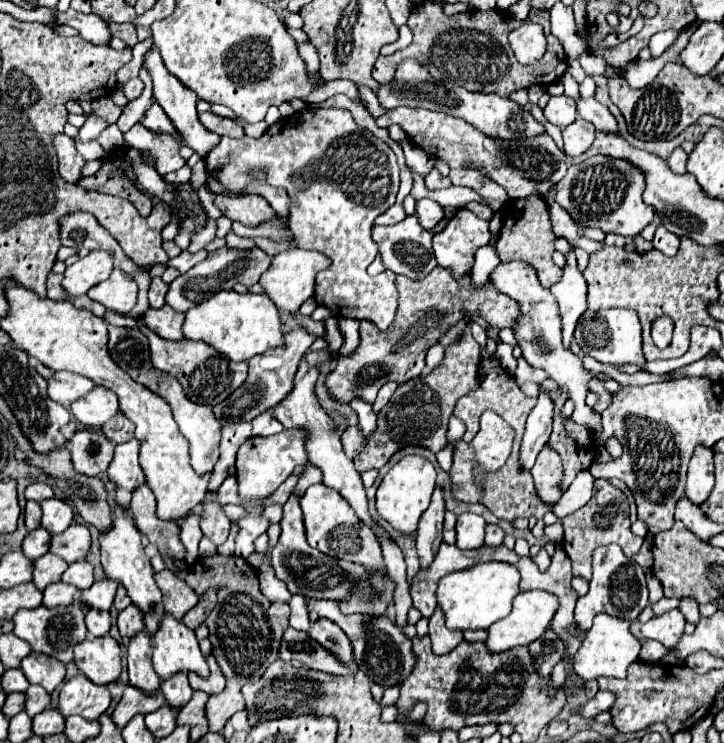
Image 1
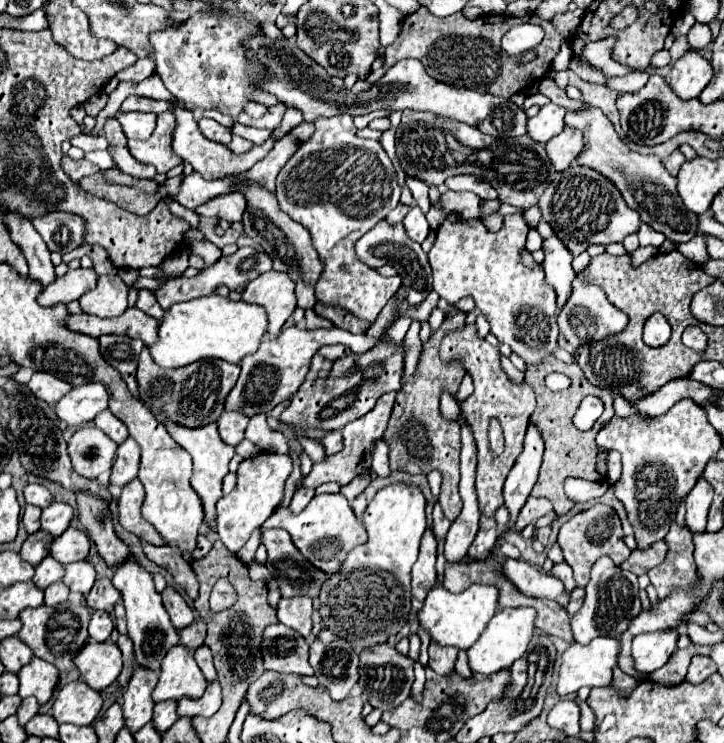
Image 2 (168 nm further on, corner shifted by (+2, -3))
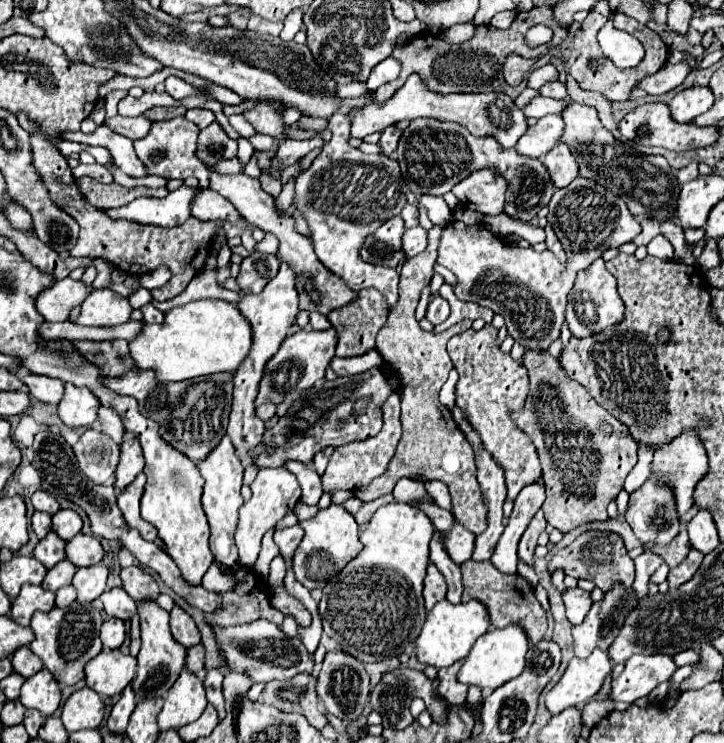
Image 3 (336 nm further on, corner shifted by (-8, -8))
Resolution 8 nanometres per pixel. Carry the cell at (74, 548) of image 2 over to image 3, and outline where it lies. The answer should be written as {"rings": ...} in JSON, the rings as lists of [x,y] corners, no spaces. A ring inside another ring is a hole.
{"rings":[[[75,535],[67,541],[67,559],[75,567],[91,567],[103,559],[103,547],[93,535]]]}

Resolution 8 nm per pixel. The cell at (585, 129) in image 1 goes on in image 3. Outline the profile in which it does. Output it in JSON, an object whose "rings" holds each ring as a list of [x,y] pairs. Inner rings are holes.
{"rings":[[[555,145],[543,157],[543,165],[547,167],[555,187],[567,187],[577,177],[577,161],[567,145]]]}

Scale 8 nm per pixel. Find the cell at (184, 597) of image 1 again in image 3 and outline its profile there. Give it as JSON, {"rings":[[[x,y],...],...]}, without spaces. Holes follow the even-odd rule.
{"rings":[[[173,607],[171,611],[171,635],[175,641],[179,641],[185,649],[191,649],[193,645],[201,643],[201,635],[193,623],[193,619],[181,609],[181,607]]]}

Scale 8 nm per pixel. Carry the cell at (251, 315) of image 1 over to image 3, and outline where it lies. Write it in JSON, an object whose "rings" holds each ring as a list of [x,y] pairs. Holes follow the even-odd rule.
{"rings":[[[201,299],[201,301],[191,301],[183,307],[173,307],[165,313],[161,325],[145,323],[143,329],[137,333],[137,337],[129,341],[129,357],[133,359],[135,369],[139,371],[151,369],[159,383],[185,381],[185,379],[221,373],[221,371],[233,373],[241,365],[249,349],[251,349],[251,327],[247,325],[247,319],[239,313],[239,309],[233,303],[219,301],[219,299]]]}

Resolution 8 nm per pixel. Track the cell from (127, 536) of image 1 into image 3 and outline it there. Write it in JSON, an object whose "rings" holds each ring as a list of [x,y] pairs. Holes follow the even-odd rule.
{"rings":[[[155,601],[139,603],[137,609],[141,615],[141,641],[143,643],[141,643],[141,651],[137,655],[137,673],[135,673],[135,679],[131,681],[131,687],[139,699],[165,697],[185,665],[187,651],[171,637],[167,611],[163,611]]]}

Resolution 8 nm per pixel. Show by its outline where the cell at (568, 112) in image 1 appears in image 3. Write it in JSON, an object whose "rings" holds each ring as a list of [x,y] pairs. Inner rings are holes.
{"rings":[[[545,115],[537,121],[537,125],[525,131],[525,135],[517,141],[515,149],[519,155],[543,159],[547,151],[557,145],[559,133],[563,133],[563,119],[559,115]]]}

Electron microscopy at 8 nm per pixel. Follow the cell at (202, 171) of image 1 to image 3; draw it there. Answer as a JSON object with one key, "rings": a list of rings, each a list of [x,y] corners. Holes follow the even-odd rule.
{"rings":[[[81,177],[75,181],[81,195],[87,197],[87,201],[97,207],[97,209],[109,209],[109,207],[123,207],[127,203],[131,203],[137,197],[165,197],[169,191],[165,187],[151,189],[147,187],[135,187],[125,189],[117,183],[109,183],[103,185],[91,177]]]}

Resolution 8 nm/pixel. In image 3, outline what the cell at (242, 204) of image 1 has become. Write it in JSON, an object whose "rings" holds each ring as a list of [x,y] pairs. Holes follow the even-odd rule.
{"rings":[[[203,189],[193,197],[191,215],[201,219],[201,221],[221,219],[221,221],[235,223],[235,221],[241,219],[235,205],[231,205],[231,201],[227,201],[225,197],[221,197],[213,189]]]}

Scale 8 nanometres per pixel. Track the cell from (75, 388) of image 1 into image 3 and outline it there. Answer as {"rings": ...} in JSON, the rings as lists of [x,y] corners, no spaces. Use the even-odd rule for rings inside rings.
{"rings":[[[23,375],[21,377],[21,383],[27,385],[29,393],[43,401],[43,403],[53,403],[57,405],[63,397],[63,383],[59,379],[51,379],[51,377],[45,377],[45,375]]]}

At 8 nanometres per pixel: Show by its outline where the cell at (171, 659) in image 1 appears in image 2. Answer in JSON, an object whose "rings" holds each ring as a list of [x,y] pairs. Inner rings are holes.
{"rings":[[[183,644],[169,648],[161,662],[159,682],[153,690],[153,700],[179,700],[181,696],[201,696],[207,688],[207,680],[197,668],[193,652]]]}

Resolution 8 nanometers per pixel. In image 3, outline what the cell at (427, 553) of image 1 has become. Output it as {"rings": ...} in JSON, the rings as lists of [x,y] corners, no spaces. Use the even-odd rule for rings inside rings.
{"rings":[[[429,563],[427,577],[425,577],[425,589],[423,589],[427,611],[431,611],[435,603],[443,601],[445,593],[447,593],[447,583],[443,581],[443,575],[439,573],[439,569],[435,569],[433,563]]]}

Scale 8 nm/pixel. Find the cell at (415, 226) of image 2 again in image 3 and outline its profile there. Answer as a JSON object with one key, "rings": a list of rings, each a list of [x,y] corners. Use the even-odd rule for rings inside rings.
{"rings":[[[419,225],[413,229],[407,229],[401,237],[401,251],[405,253],[407,259],[419,255],[427,247],[427,231],[421,229]]]}

